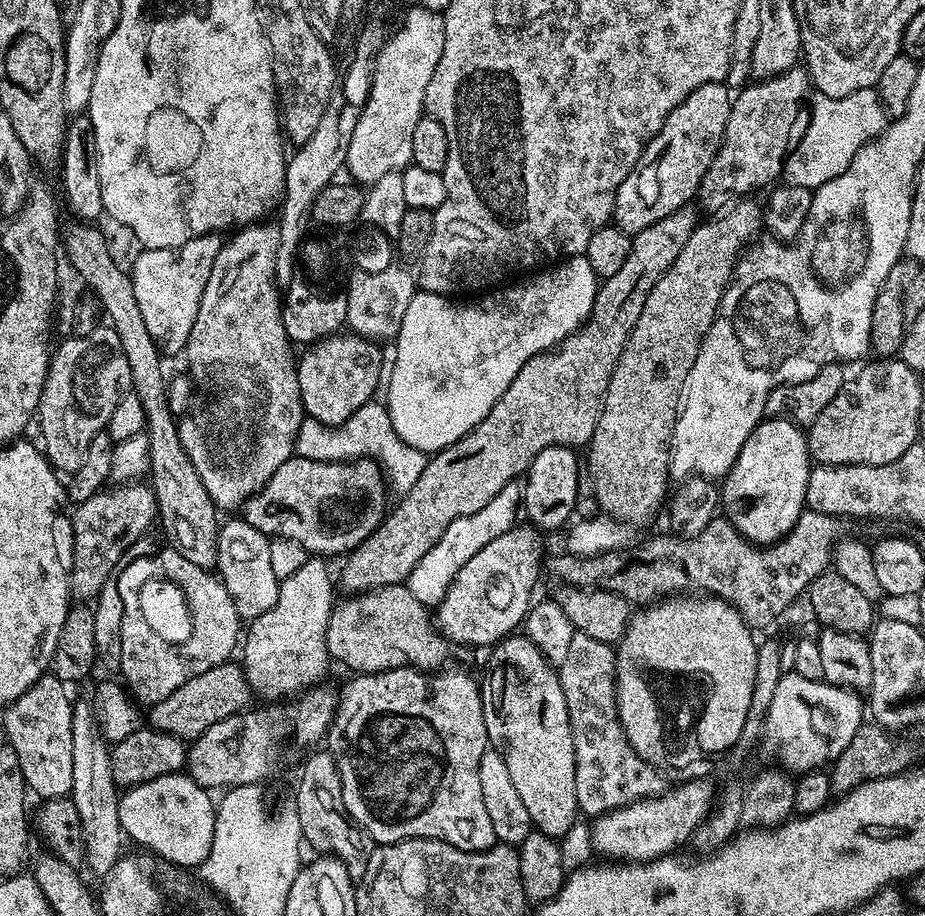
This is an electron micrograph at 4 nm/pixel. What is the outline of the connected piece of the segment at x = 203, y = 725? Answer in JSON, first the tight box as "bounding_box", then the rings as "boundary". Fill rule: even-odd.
{"bounding_box":[146,662,254,742],"boundary":[[[225,662],[206,670],[202,674],[194,674],[174,694],[162,698],[162,702],[151,705],[146,712],[146,720],[151,727],[166,734],[174,734],[185,742],[197,740],[214,722],[222,722],[222,718],[230,718],[234,714],[245,711],[253,699],[254,693],[248,687],[248,679],[244,676],[243,667],[239,663]]]}

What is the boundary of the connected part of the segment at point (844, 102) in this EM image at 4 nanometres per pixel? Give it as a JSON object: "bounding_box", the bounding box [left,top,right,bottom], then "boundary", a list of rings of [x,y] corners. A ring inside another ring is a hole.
{"bounding_box":[782,88,886,190],"boundary":[[[875,88],[854,90],[854,94],[846,94],[842,98],[830,98],[826,94],[813,91],[806,120],[807,116],[808,125],[805,126],[804,133],[801,136],[799,133],[798,139],[784,158],[782,180],[790,186],[813,190],[830,182],[830,178],[838,178],[842,170],[850,166],[854,154],[858,154],[862,146],[881,136],[886,127],[884,104]]]}

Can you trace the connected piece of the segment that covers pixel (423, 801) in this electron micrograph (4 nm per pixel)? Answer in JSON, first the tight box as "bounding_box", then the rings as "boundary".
{"bounding_box":[326,666,498,852],"boundary":[[[445,666],[431,672],[422,672],[419,668],[392,668],[389,672],[356,674],[351,677],[353,680],[344,689],[339,689],[336,713],[332,719],[332,725],[328,727],[326,748],[331,752],[338,766],[346,810],[366,833],[367,839],[376,840],[372,842],[377,845],[426,838],[441,840],[458,850],[481,852],[492,848],[498,842],[494,834],[494,826],[490,823],[490,814],[486,814],[486,802],[482,802],[482,782],[478,782],[478,762],[482,762],[482,754],[490,748],[486,734],[486,718],[482,714],[480,685],[477,677],[472,677],[470,673],[463,672],[460,668],[452,667]]]}

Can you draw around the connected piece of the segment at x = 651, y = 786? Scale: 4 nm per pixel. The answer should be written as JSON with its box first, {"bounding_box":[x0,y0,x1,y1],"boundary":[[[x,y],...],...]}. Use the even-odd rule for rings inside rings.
{"bounding_box":[558,632,666,818],"boundary":[[[576,632],[574,634],[574,638],[570,638],[570,647],[568,653],[566,654],[566,658],[562,663],[558,666],[558,671],[560,673],[560,685],[562,686],[562,694],[566,694],[566,710],[570,714],[570,730],[572,731],[572,737],[574,738],[574,794],[578,798],[578,806],[580,807],[580,812],[583,815],[588,815],[588,818],[595,818],[597,816],[604,816],[607,812],[613,812],[614,810],[618,810],[622,806],[630,806],[634,802],[638,802],[639,800],[649,800],[651,796],[658,796],[661,792],[665,791],[666,788],[666,780],[665,777],[661,776],[659,772],[656,771],[655,768],[652,768],[647,764],[646,761],[641,758],[638,753],[634,750],[634,746],[630,746],[630,742],[626,738],[626,734],[622,730],[622,722],[618,718],[618,706],[616,705],[616,650],[613,645],[606,644],[604,642],[598,642],[596,638],[590,638],[590,634],[582,634],[581,632]]]}

